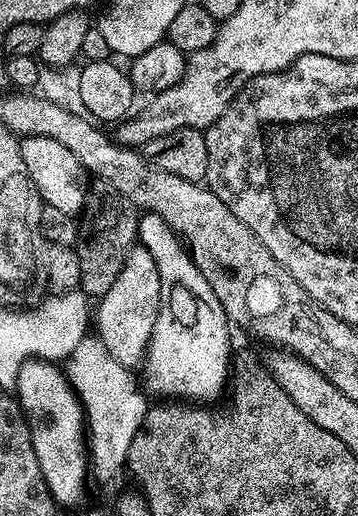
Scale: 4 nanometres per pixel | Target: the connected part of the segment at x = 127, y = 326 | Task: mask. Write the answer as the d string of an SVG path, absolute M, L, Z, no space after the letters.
M136 246L128 254L121 274L117 274L117 282L113 282L113 286L109 286L109 290L98 301L99 308L97 304L93 316L94 327L95 324L99 327L96 328L97 335L105 342L109 354L121 362L121 366L135 370L146 360L160 302L161 278L157 262L146 246Z

